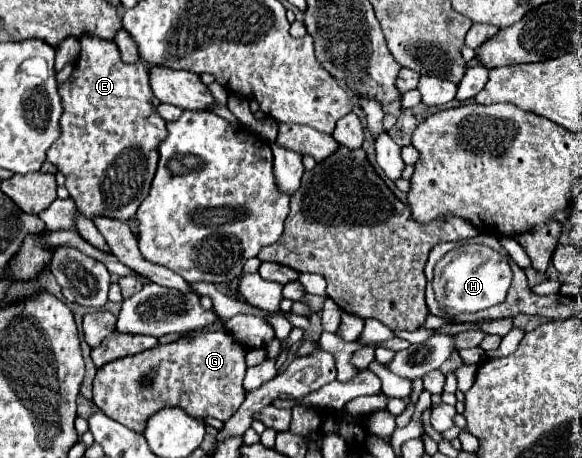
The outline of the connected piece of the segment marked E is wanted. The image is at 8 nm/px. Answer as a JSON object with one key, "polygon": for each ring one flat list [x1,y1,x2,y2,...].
{"polygon":[[82,35,82,53,72,77,60,85,64,113,62,135,48,149,48,161,66,177,66,189,86,219,110,217,128,221,146,199,156,173,158,145,166,139,166,123,152,105,148,71,142,61,124,63,118,45]]}

